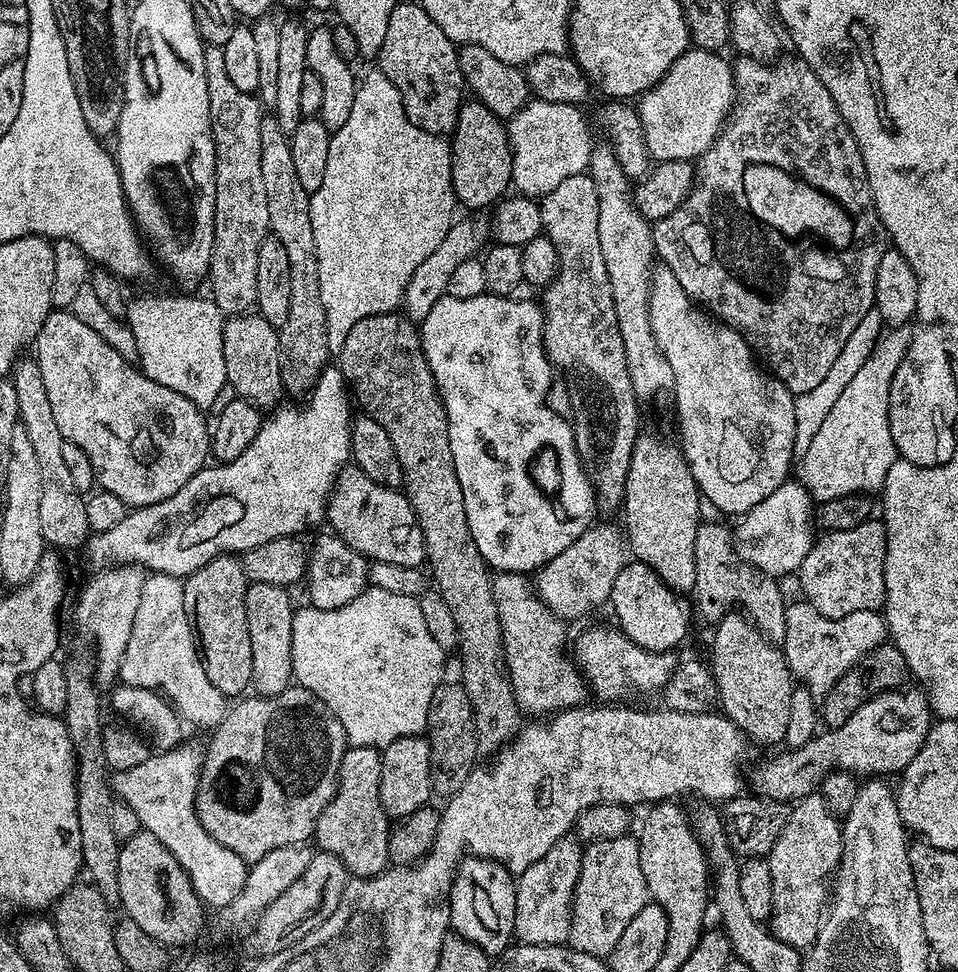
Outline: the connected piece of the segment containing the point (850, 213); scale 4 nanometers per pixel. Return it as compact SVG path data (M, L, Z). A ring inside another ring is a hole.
M740 58L732 64L732 77L736 79L736 103L732 105L732 111L710 150L706 150L695 161L694 183L688 197L678 206L678 210L674 210L674 214L666 214L652 224L652 246L659 263L674 270L674 278L678 278L689 298L703 305L715 319L741 332L744 341L763 361L767 371L782 381L793 396L798 397L806 394L806 390L814 390L814 386L826 378L830 366L834 366L834 358L842 354L842 346L846 346L858 322L862 322L862 318L873 311L876 303L874 278L878 274L878 262L882 262L882 254L886 251L886 233L872 201L872 191L858 142L854 142L854 134L846 126L838 106L834 106L830 90L822 86L818 74L810 70L805 60L791 59L781 58L764 63L761 60Z

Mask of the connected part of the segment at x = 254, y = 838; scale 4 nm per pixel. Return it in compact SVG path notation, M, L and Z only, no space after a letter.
M289 686L286 690L282 690L282 694L274 694L273 696L248 694L237 699L233 704L236 705L233 708L231 705L225 711L222 722L211 729L212 741L208 744L208 752L206 748L206 755L203 757L200 769L200 791L196 793L196 812L200 816L202 826L208 831L210 838L214 838L214 842L222 842L222 846L226 846L226 850L234 850L234 854L238 854L246 862L251 862L270 854L270 850L275 848L291 844L303 845L313 839L318 814L322 814L322 810L326 810L326 806L332 801L336 793L336 783L340 781L340 767L344 751L350 745L342 730L342 722L338 722L334 713L313 692L305 688Z

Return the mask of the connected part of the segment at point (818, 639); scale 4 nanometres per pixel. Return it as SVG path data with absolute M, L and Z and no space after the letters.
M789 603L786 607L786 630L782 641L782 651L793 677L803 687L808 688L812 696L823 698L834 686L834 682L838 682L838 678L845 676L867 652L885 643L888 636L888 625L884 623L884 617L880 612L858 610L846 618L835 620L818 614L818 610L814 610L814 606L810 603L799 603Z

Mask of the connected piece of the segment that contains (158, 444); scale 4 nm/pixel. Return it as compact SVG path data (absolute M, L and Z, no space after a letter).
M53 310L48 315L42 330L38 330L36 335L35 348L34 358L38 362L38 370L42 370L46 395L50 398L54 419L58 421L58 430L62 430L64 440L74 442L74 446L82 446L86 458L90 458L90 466L96 475L96 484L103 491L120 498L129 509L154 506L158 502L178 494L178 490L182 490L182 486L186 486L186 482L190 482L190 478L194 478L194 474L198 474L201 468L205 467L207 460L204 459L209 459L210 456L210 424L209 421L204 421L205 413L197 408L194 402L182 398L182 394L145 376L133 361L122 358L122 354L118 354L118 350L114 350L114 346L110 346L110 342L106 342L106 338L102 338L102 334L90 330L90 326L86 326L86 322L78 322L78 318L74 318L74 314L70 310Z

